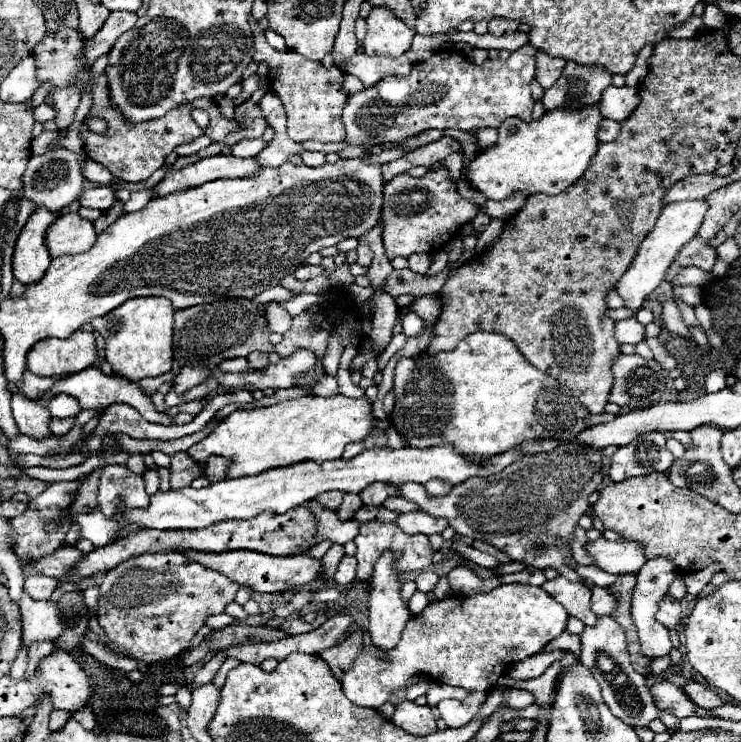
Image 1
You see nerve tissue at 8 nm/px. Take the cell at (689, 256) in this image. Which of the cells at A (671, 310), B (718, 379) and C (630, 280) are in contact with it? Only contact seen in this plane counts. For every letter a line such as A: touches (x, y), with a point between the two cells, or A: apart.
A: apart
B: apart
C: touches (683, 246)

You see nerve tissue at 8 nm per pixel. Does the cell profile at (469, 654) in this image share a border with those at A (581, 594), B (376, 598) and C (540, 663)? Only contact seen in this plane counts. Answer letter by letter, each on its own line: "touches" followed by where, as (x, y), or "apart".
A: touches (555, 600)
B: touches (400, 635)
C: touches (523, 660)

